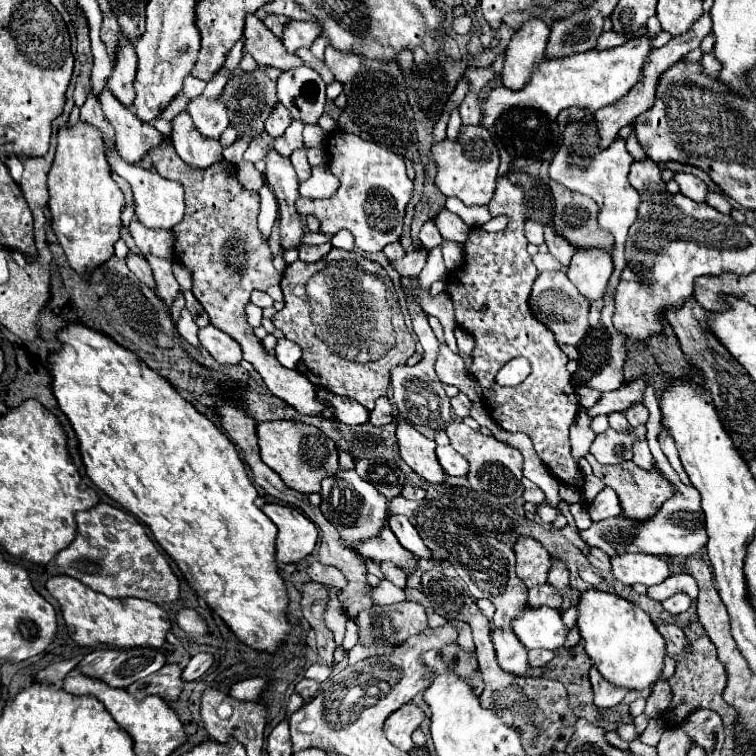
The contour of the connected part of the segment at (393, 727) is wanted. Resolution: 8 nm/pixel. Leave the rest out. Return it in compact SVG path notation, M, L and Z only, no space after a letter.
M405 703L387 717L385 735L393 745L397 745L403 751L409 751L413 747L411 735L421 725L423 719L425 719L425 713L421 707L413 703Z

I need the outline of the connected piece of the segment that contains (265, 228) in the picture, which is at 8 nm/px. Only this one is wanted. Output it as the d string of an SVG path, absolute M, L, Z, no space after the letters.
M263 185L259 189L259 195L261 195L261 213L259 213L259 229L263 231L265 237L271 235L271 227L273 223L277 221L279 217L279 207L277 207L277 199L275 199L275 193L269 185Z

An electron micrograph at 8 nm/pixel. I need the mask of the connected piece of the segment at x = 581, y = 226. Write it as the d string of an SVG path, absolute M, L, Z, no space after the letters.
M551 181L555 199L555 231L577 249L611 249L613 235L597 225L597 203Z

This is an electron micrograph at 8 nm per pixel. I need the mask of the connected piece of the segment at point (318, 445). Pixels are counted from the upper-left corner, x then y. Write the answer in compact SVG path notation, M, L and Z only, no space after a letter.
M265 421L257 425L257 439L263 463L279 473L287 487L299 493L319 493L321 481L339 471L339 449L335 441L313 425L301 421Z

